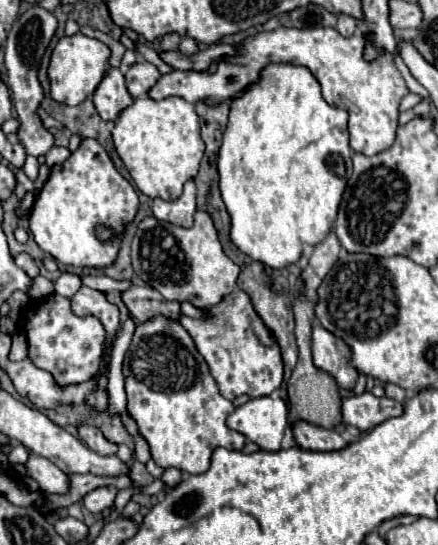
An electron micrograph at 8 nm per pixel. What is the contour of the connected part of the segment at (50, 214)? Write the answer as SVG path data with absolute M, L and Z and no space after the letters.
M85 138L65 162L51 168L51 176L29 216L29 230L39 248L57 262L105 268L115 262L125 226L133 220L137 208L135 188L117 172L105 148L97 140Z

